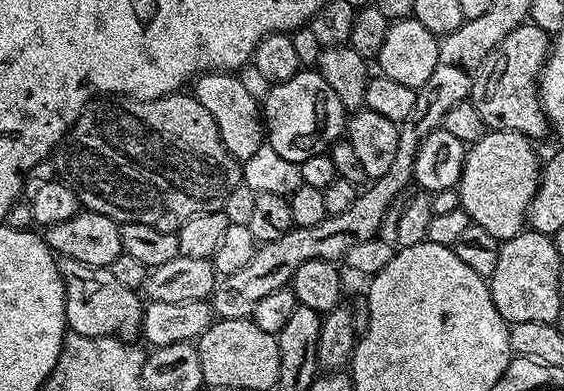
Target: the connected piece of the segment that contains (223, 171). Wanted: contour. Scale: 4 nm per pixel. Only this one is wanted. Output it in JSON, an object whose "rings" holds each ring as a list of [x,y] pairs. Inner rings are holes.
{"rings":[[[189,92],[168,94],[162,98],[147,100],[146,102],[138,102],[136,98],[128,96],[105,96],[100,100],[94,100],[86,106],[84,112],[77,117],[76,124],[69,129],[67,140],[62,141],[56,151],[56,158],[57,170],[61,173],[58,174],[60,181],[69,183],[84,209],[94,210],[103,216],[114,218],[119,224],[123,222],[148,224],[151,228],[159,228],[159,232],[171,232],[172,234],[176,234],[183,224],[187,224],[187,220],[191,220],[191,216],[224,210],[227,196],[231,196],[233,189],[242,185],[243,182],[242,163],[233,158],[231,152],[227,152],[211,112],[207,112],[207,108],[203,108],[203,104],[199,104],[199,100]]]}

